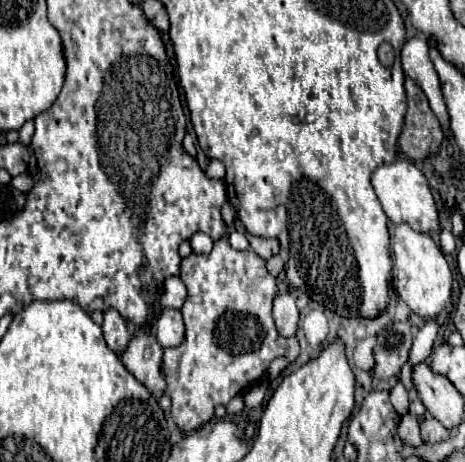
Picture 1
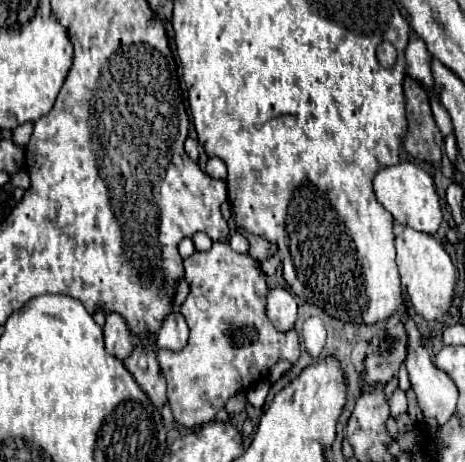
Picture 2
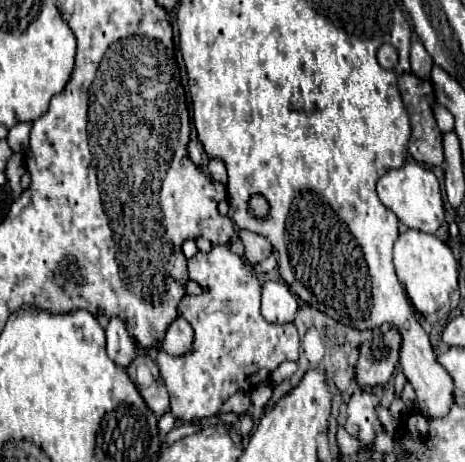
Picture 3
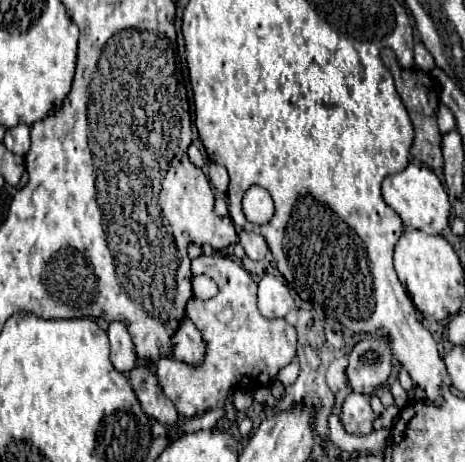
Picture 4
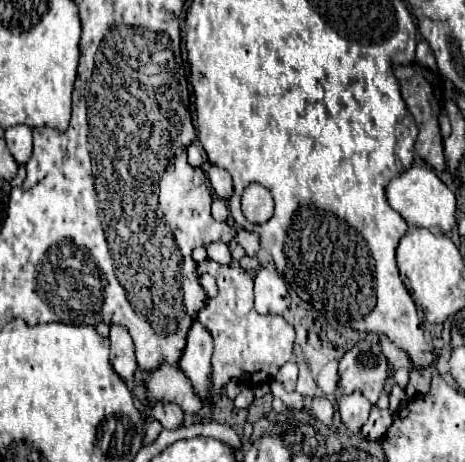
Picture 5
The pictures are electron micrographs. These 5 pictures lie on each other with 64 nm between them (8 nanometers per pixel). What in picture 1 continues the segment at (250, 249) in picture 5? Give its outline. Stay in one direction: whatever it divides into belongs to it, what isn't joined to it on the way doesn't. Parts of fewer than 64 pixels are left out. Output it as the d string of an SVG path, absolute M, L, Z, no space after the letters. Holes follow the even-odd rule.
M236 222L236 230L238 230L238 232L242 232L242 234L248 238L250 248L252 248L252 250L254 250L260 258L268 260L270 256L278 254L278 248L280 248L278 240L272 240L272 238L260 238L260 236L252 236L252 234L248 234L248 232L246 232L246 228L244 228L240 222Z

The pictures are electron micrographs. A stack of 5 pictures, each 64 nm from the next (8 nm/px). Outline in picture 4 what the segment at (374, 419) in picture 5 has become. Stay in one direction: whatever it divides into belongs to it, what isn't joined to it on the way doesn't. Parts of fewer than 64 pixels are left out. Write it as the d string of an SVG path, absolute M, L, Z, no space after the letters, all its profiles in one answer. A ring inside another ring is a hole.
M388 406L388 408L376 418L376 428L378 428L378 430L380 430L380 428L390 428L390 426L394 424L398 412L400 412L400 410L398 410L396 406Z

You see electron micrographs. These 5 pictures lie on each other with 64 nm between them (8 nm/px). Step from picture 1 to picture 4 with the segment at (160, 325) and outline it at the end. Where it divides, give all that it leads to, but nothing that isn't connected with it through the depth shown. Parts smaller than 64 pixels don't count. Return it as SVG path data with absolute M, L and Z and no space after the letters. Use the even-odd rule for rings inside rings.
M184 320L184 324L180 324L180 328L174 336L172 354L174 354L176 360L182 360L192 368L200 368L204 364L206 344L202 340L200 330L194 326L194 322Z

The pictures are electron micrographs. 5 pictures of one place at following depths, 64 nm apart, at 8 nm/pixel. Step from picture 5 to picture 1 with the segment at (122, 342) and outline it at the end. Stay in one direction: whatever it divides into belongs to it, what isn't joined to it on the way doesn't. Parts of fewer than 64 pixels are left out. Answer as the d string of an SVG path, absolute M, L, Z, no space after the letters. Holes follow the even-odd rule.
M110 308L108 312L104 312L102 330L104 330L104 340L106 340L108 348L120 356L128 348L128 342L130 342L130 332L128 332L126 320L122 320L122 316Z

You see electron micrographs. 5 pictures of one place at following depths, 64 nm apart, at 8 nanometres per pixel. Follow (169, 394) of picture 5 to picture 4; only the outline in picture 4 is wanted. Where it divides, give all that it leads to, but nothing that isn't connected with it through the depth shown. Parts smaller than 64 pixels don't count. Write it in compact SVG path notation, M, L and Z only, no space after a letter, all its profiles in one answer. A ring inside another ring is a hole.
M200 256L192 260L192 274L206 274L218 284L214 298L188 302L188 318L198 326L206 342L204 366L192 368L168 356L156 362L156 378L162 392L186 418L200 416L210 408L222 408L228 388L258 390L270 386L278 370L296 356L296 330L282 318L268 320L260 316L256 308L256 280L240 262L228 256Z

